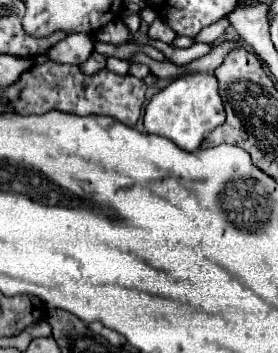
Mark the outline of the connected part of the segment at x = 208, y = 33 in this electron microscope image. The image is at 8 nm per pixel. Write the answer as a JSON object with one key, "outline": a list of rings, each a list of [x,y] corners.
{"outline":[[[218,20],[216,24],[212,24],[212,26],[208,26],[208,28],[204,28],[196,38],[194,38],[194,42],[206,42],[206,44],[214,44],[222,34],[224,34],[224,30],[230,26],[230,22],[228,20]]]}

